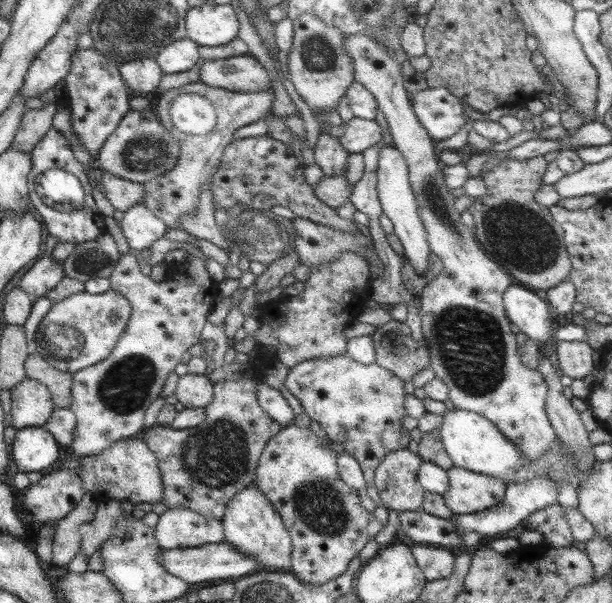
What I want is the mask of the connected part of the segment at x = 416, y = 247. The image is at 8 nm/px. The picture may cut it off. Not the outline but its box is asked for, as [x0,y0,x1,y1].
[377,143,431,275]

